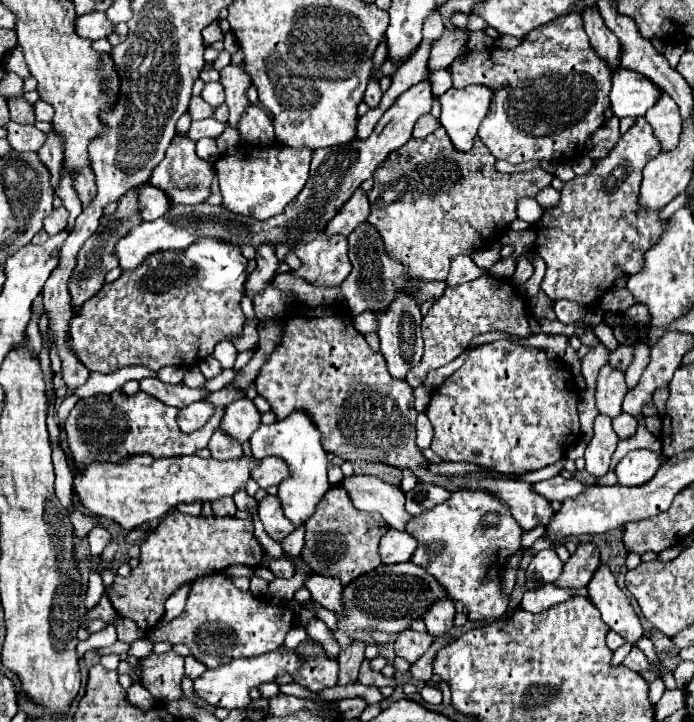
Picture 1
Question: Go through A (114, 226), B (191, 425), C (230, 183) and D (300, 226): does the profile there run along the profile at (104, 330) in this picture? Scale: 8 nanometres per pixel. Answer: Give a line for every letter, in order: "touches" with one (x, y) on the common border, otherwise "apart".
A: touches (88, 300)
B: apart
C: apart
D: touches (193, 243)

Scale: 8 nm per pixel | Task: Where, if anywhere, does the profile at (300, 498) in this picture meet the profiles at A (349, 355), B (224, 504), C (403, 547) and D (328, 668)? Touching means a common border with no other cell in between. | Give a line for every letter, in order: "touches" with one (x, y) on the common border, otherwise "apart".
A: touches (313, 422)
B: apart
C: apart
D: apart

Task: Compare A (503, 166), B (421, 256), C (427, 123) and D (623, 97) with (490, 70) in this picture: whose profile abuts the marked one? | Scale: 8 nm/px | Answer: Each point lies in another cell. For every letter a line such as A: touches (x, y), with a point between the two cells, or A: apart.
A: touches (518, 163)
B: touches (487, 148)
C: apart
D: touches (610, 90)

